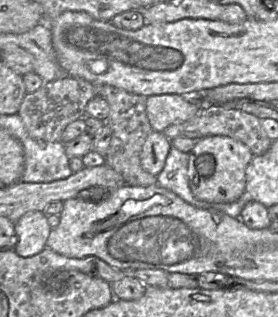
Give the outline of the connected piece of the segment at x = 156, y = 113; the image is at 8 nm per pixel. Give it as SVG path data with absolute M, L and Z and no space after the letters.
M179 94L147 97L146 112L153 131L164 132L170 125L192 119L201 107Z

